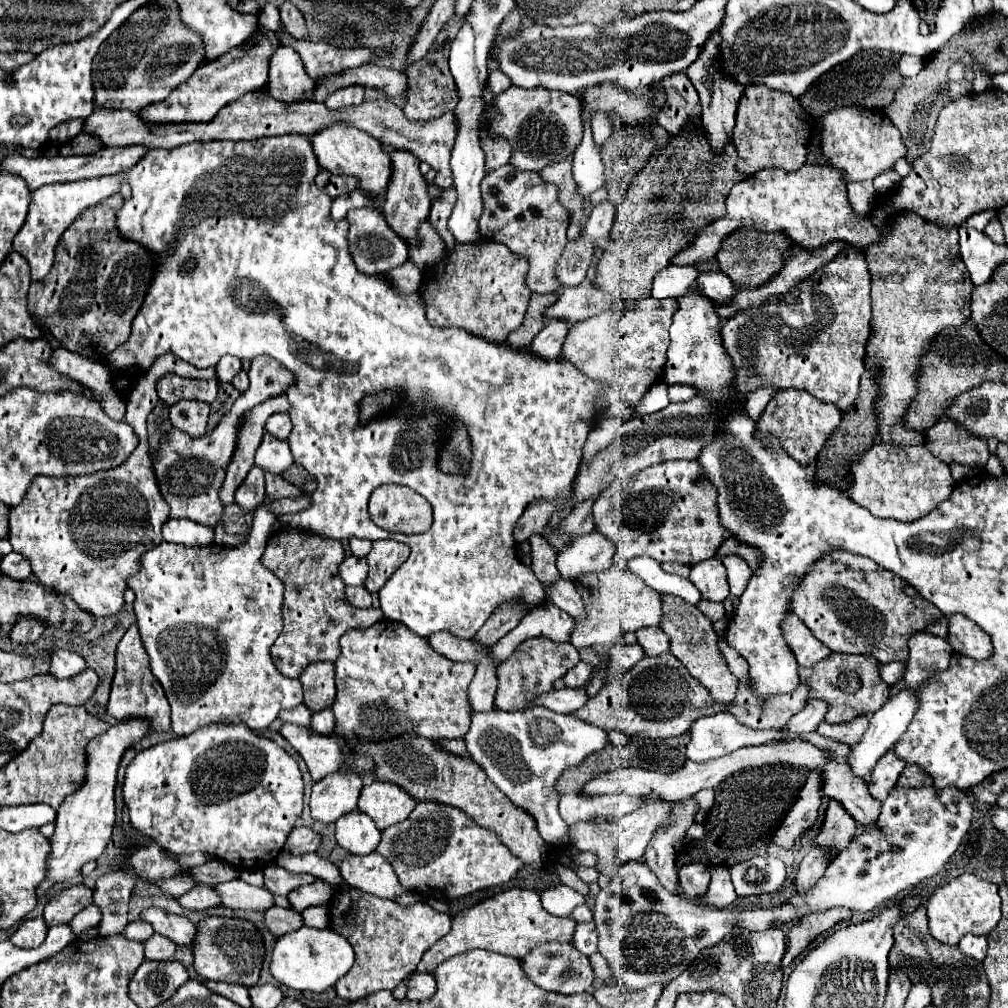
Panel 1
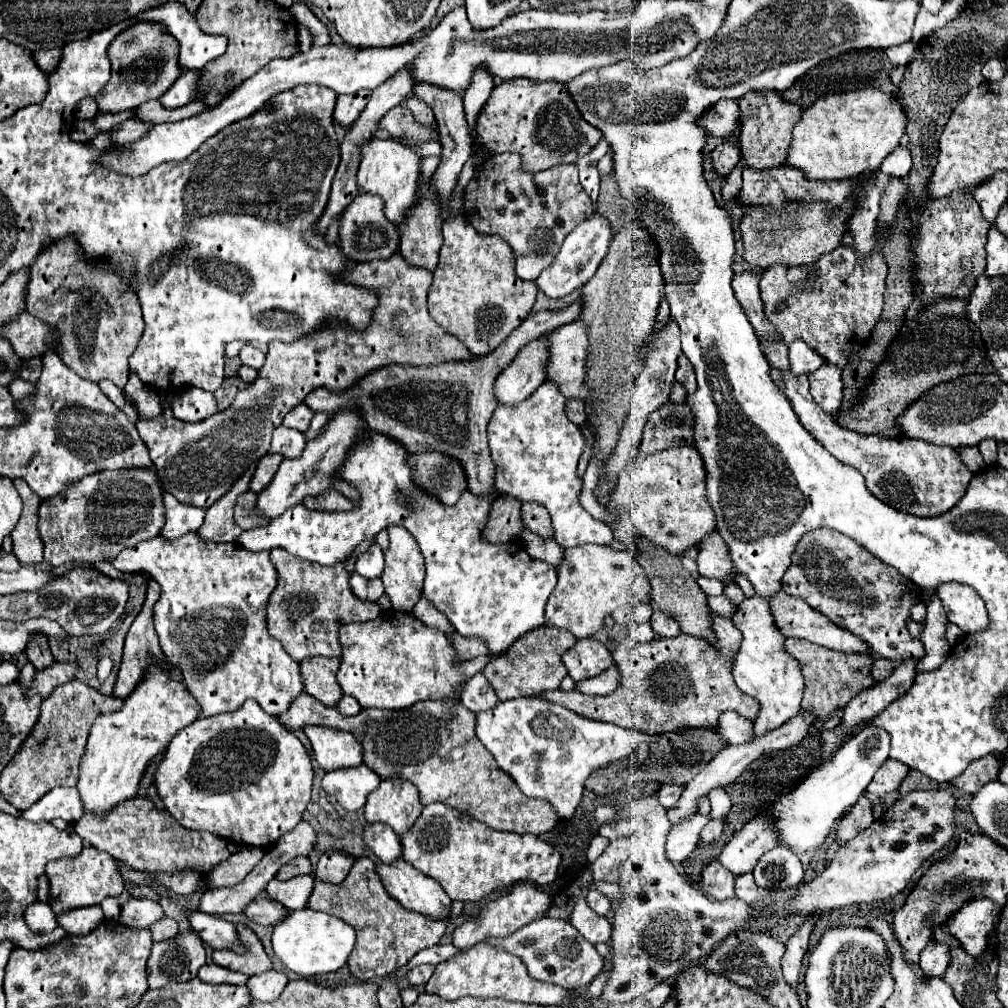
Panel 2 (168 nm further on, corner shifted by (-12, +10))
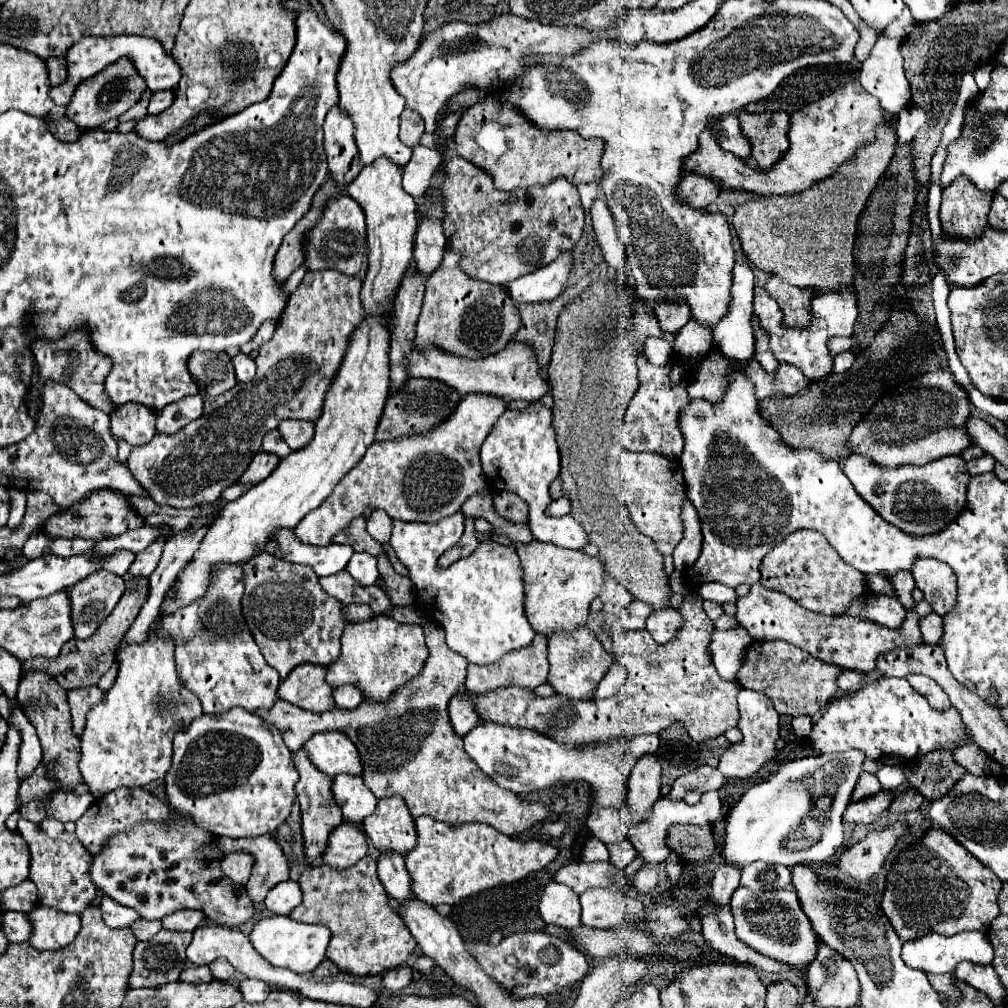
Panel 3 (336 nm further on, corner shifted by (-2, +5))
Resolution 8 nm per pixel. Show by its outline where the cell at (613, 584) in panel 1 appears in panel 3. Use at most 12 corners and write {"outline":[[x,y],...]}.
{"outline":[[532,539],[514,545],[536,633],[586,625],[604,565]]}

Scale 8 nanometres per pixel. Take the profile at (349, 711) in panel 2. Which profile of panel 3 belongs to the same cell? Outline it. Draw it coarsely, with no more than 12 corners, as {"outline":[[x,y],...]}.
{"outline":[[354,685],[334,689],[334,701],[340,709],[356,709],[364,693]]}

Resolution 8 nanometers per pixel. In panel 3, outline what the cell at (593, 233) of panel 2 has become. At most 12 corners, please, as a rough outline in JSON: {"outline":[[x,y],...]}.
{"outline":[[572,253],[502,285],[514,303],[556,299],[572,271]]}

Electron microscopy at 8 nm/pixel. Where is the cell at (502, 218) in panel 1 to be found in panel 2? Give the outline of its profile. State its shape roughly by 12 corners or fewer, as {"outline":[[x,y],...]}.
{"outline":[[518,154],[482,166],[466,220],[498,234],[536,280],[592,214],[576,164],[530,174]]}

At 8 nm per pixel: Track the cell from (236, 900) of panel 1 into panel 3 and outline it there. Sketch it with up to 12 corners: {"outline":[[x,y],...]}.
{"outline":[[278,883],[266,897],[276,915],[290,915],[302,903],[300,885]]}

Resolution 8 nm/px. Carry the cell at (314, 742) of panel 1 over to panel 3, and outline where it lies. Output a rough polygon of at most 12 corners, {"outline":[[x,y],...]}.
{"outline":[[338,729],[312,735],[304,749],[330,777],[362,775],[356,745]]}

